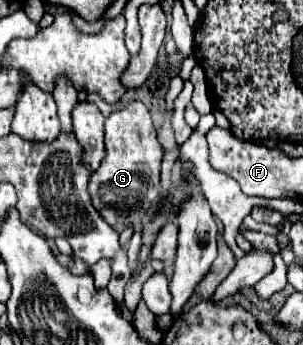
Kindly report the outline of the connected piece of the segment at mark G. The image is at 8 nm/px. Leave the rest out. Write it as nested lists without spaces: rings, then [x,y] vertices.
[[[131,101],[105,119],[105,151],[101,167],[89,179],[89,197],[99,215],[121,233],[125,227],[139,227],[159,199],[163,147],[141,101]]]

